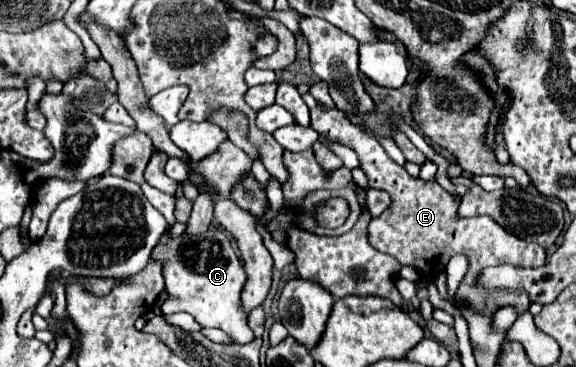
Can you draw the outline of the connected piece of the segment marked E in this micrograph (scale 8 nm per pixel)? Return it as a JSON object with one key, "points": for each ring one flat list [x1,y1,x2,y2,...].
{"points":[[309,92,303,94,305,104,311,110,311,128,313,130,325,130,329,138,337,138,343,144,351,146,359,160,361,168,369,178,369,188,387,190,393,198,393,204,389,210,385,210,379,218,371,218,369,222,369,242,385,252,391,254,399,264,409,264,417,268,419,272,427,276,435,276,437,272,445,270,449,258,453,254,465,254,469,258,469,272,465,274,457,298,463,298,473,308,484,314,495,314,499,308,513,304,517,312,523,312,529,308,529,296,524,290,507,290,501,288,485,289,478,284,479,275,487,266,499,266,499,264,513,264,517,268,539,268,545,264,547,254,545,248,541,248,535,242,519,240,517,236,503,230,493,218,489,216,475,216,475,218,457,218,457,206,459,200,455,200,449,192,445,192,437,182,425,182,421,178,411,178,407,170,399,164,395,164,383,146,371,138,369,134,361,132,357,126,345,118,343,112,337,108,327,108,325,104,319,104]]}

